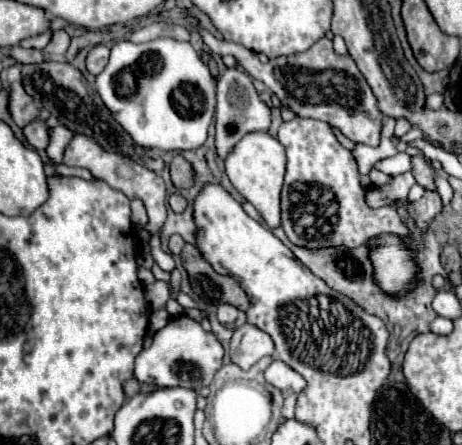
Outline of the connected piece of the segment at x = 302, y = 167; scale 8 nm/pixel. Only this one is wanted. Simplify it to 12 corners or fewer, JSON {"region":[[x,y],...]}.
{"region":[[294,117],[281,224],[306,249],[412,237],[396,207],[364,201],[332,125]]}

